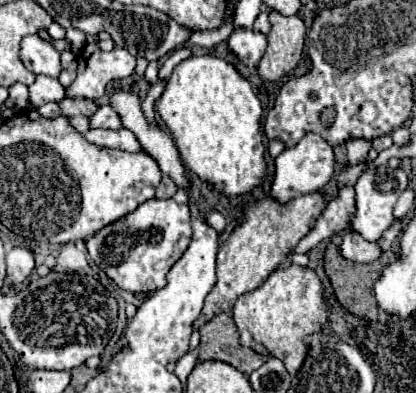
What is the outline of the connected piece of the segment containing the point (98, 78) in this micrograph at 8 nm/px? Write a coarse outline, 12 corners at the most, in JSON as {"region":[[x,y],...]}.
{"region":[[86,45],[66,97],[98,99],[110,81],[130,77],[136,57]]}

